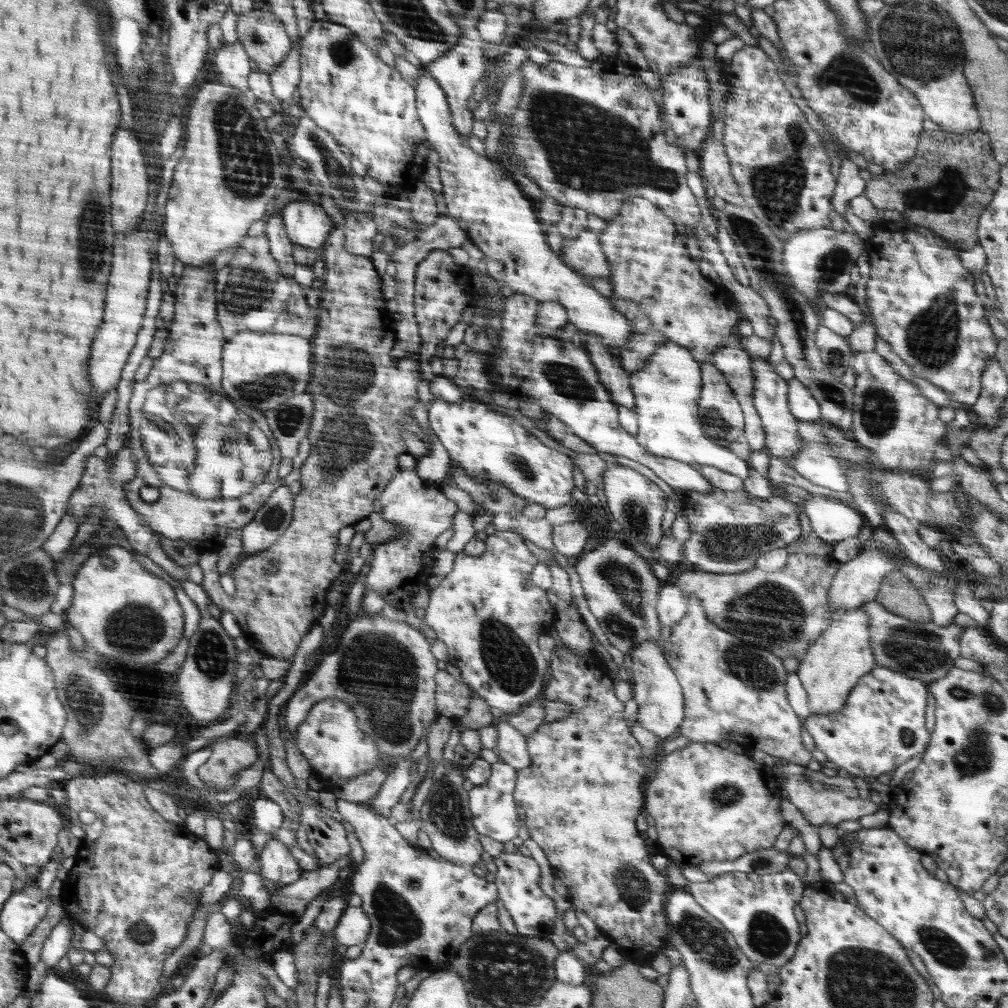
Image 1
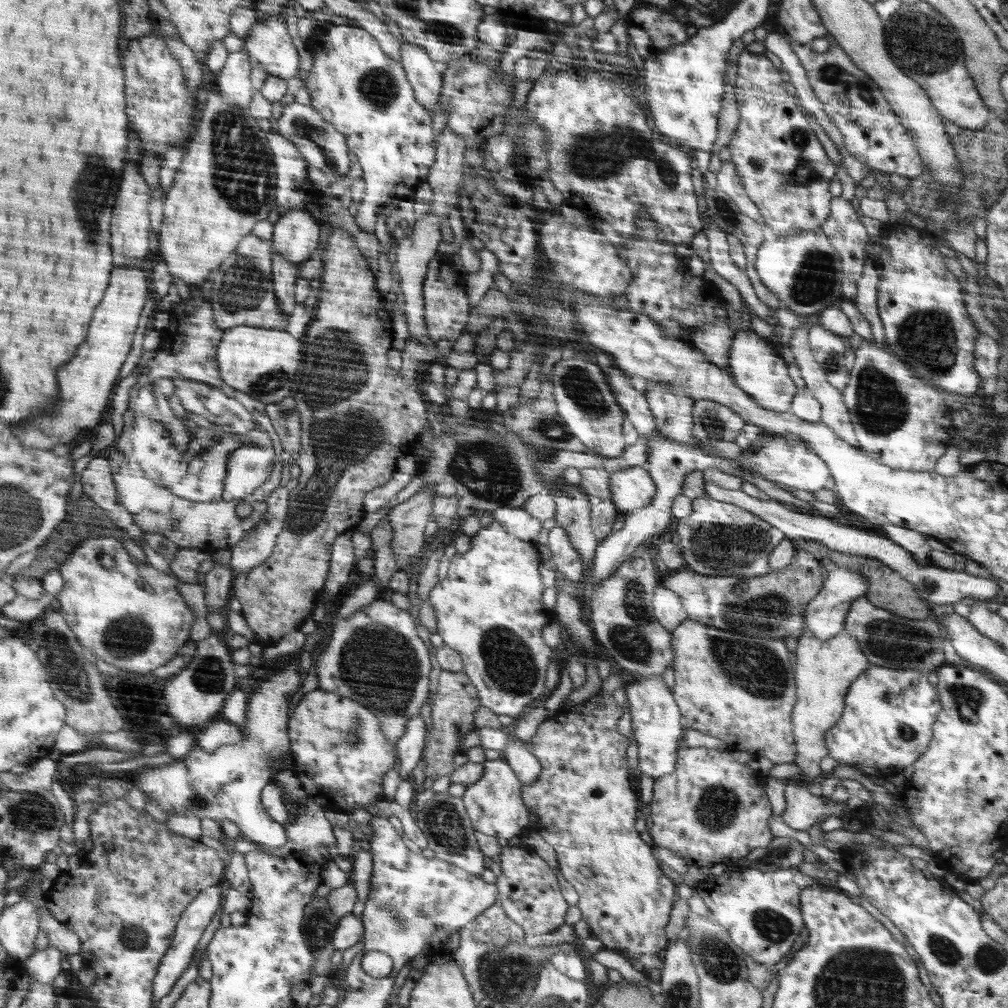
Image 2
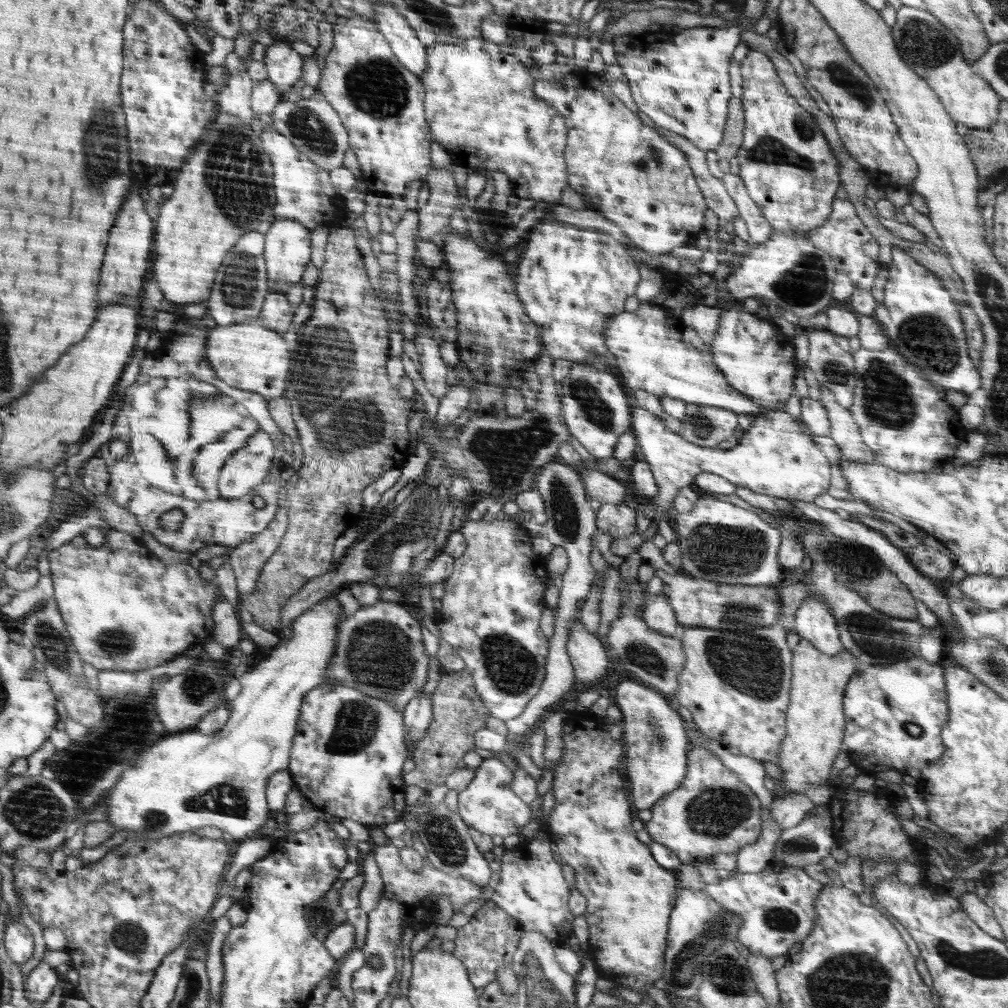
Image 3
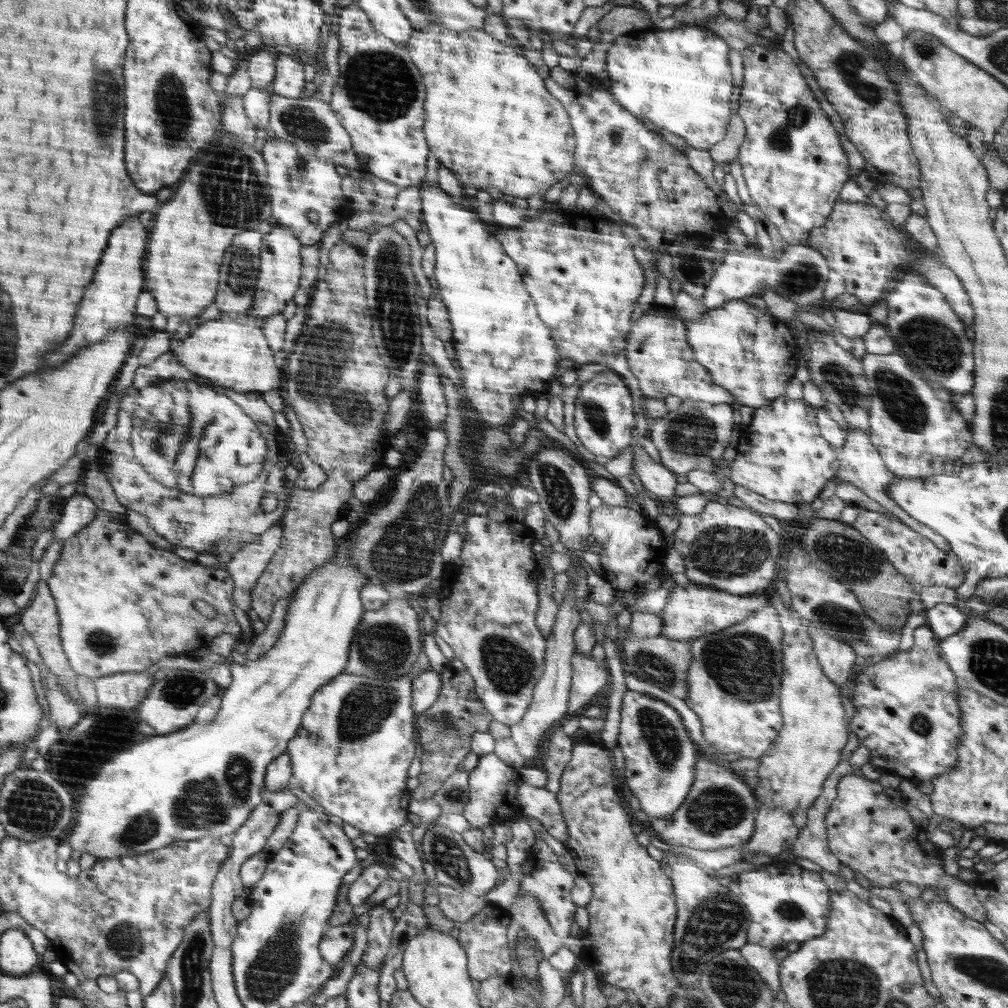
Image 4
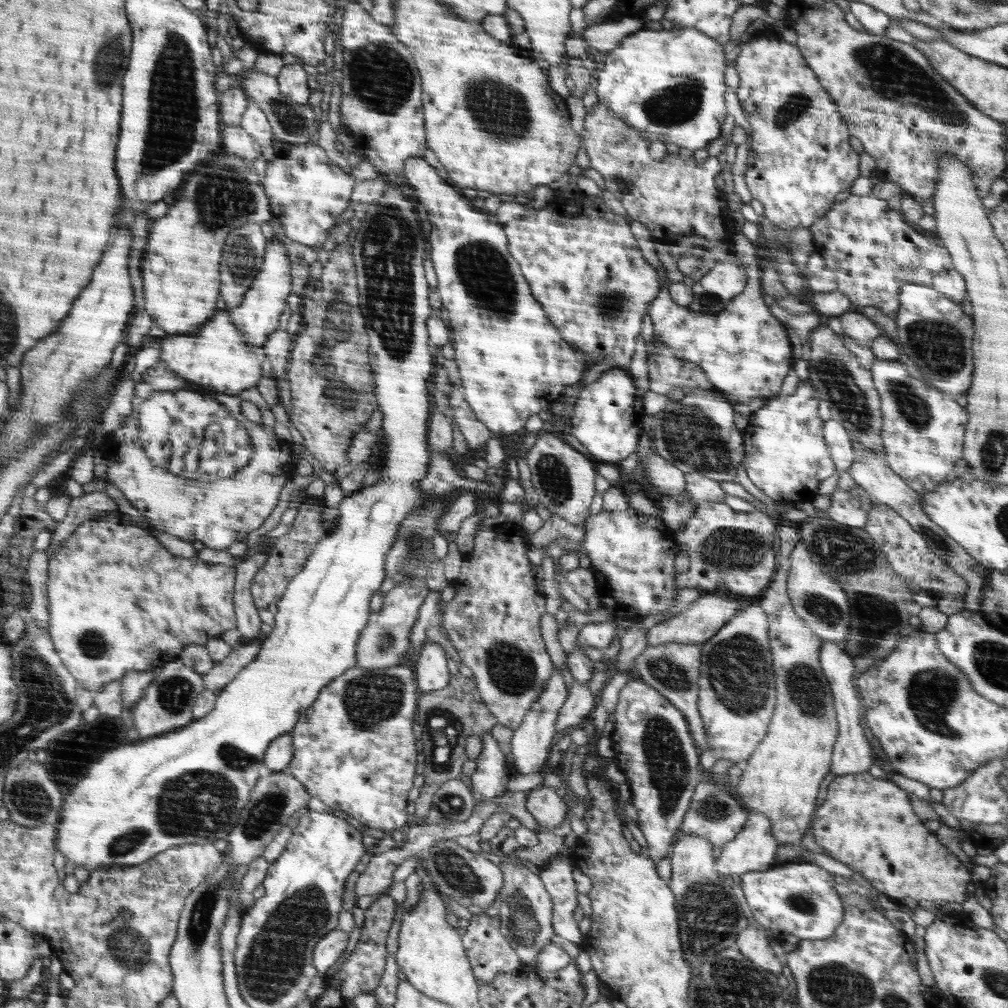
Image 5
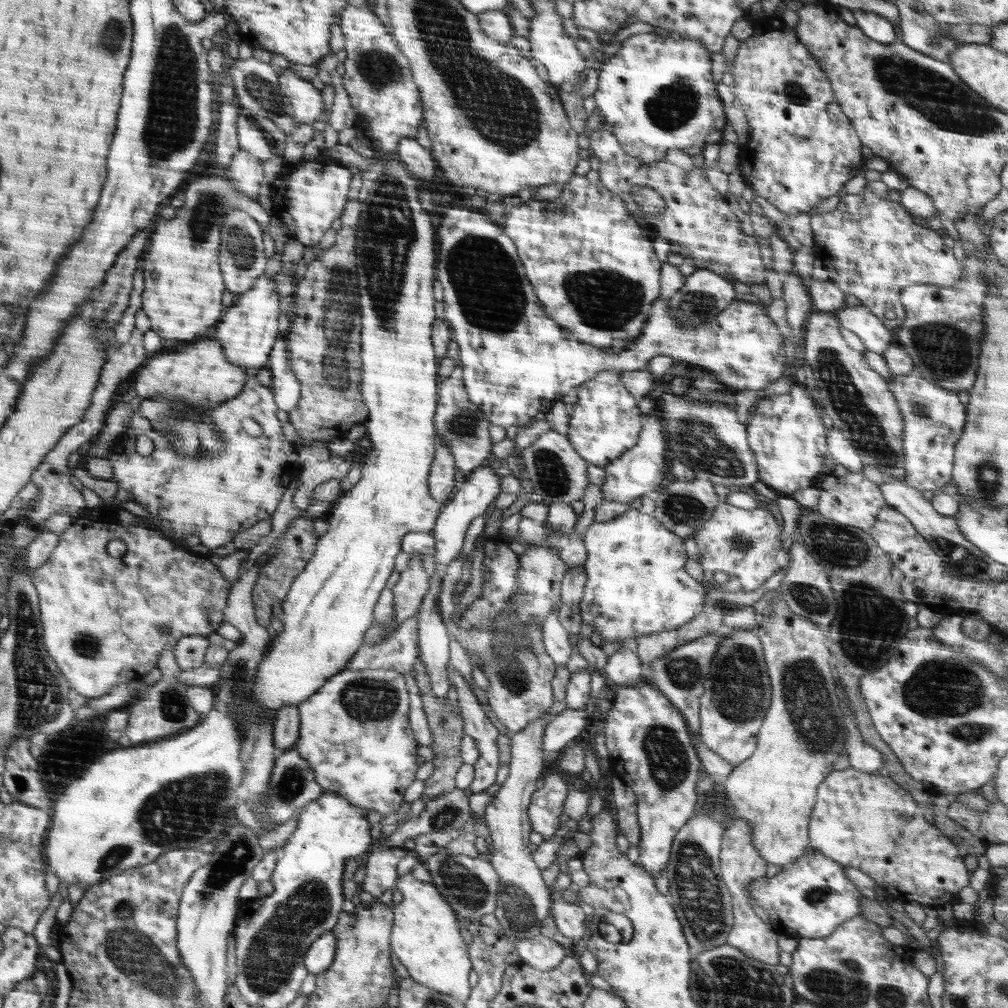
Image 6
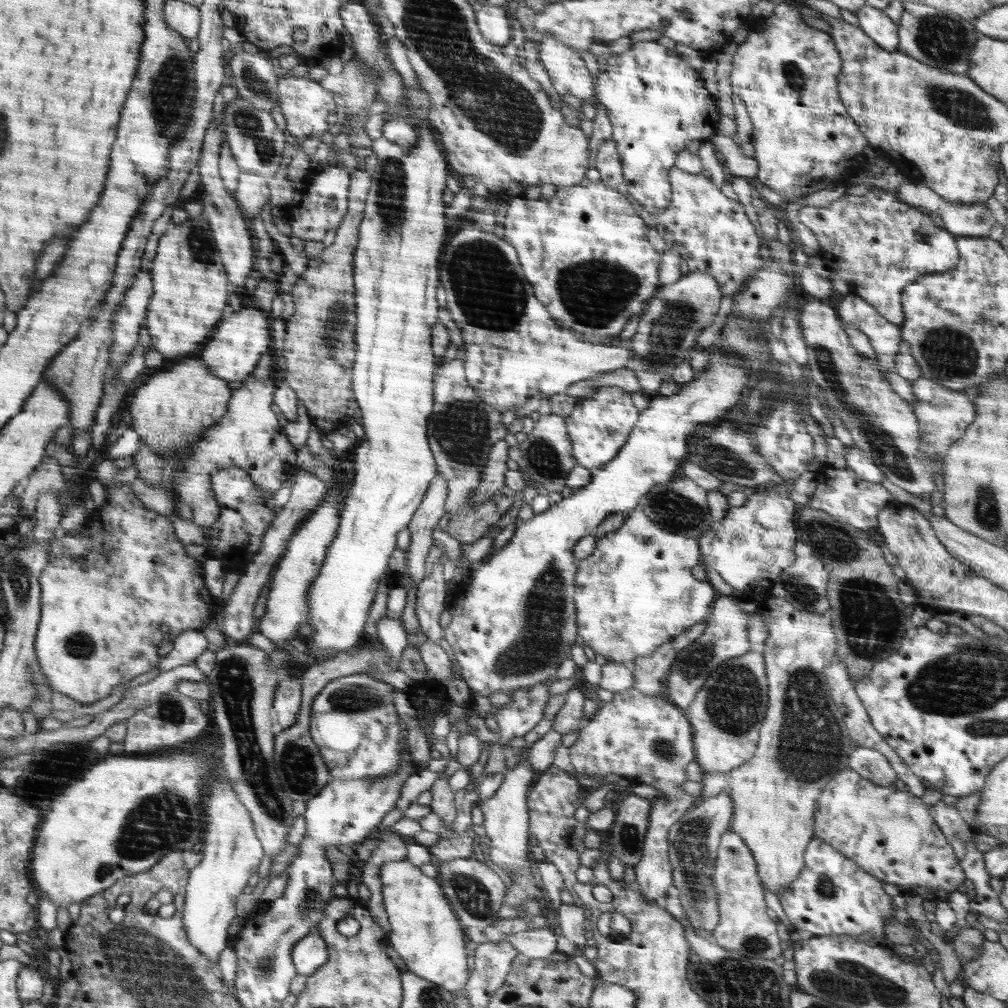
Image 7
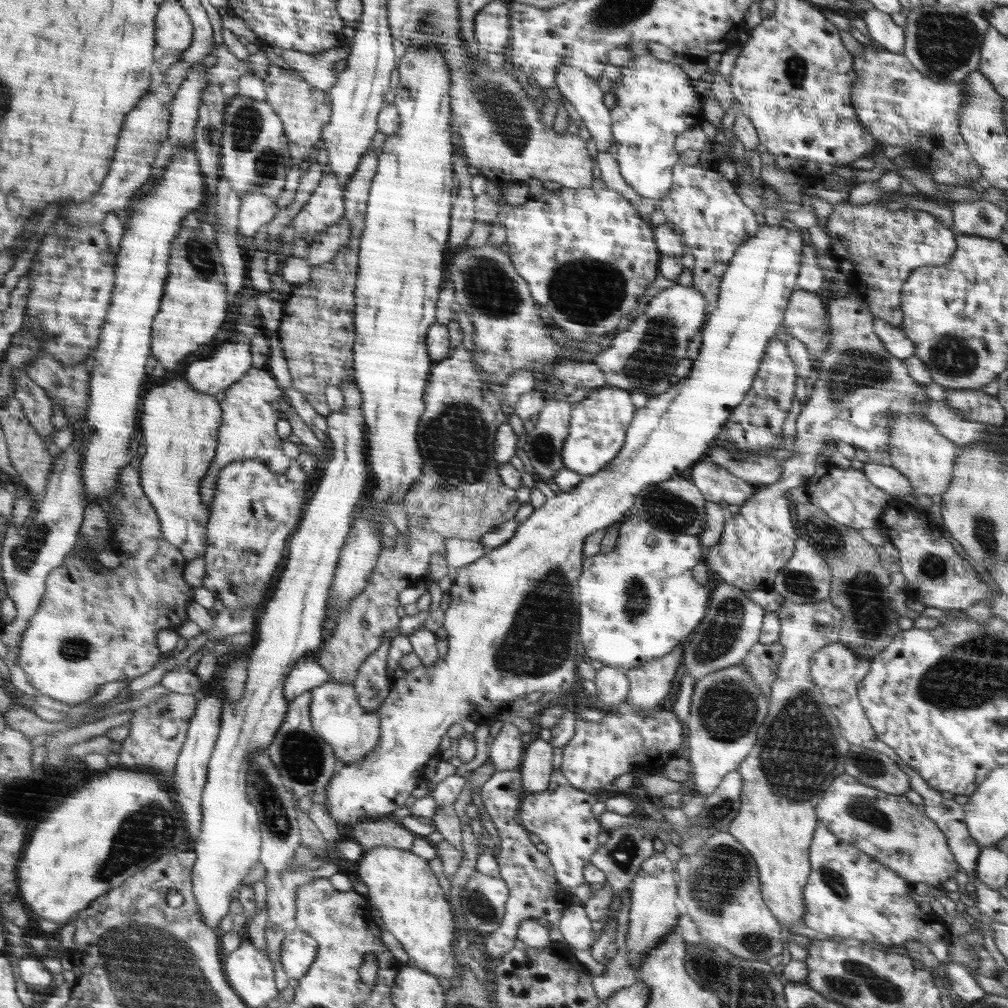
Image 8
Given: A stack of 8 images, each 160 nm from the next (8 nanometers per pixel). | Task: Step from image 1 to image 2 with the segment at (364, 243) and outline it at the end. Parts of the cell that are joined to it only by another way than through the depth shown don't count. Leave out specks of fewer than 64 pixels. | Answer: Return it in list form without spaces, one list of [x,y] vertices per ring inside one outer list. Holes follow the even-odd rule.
[[[330,25],[326,32],[318,30],[314,33],[314,41],[308,40],[308,43],[313,52],[312,70],[303,80],[303,86],[310,94],[310,104],[345,137],[347,147],[358,156],[358,162],[364,168],[366,196],[357,206],[354,220],[362,232],[374,233],[380,206],[392,196],[412,196],[418,182],[424,182],[422,176],[429,176],[428,170],[435,164],[438,143],[431,127],[432,112],[415,98],[414,87],[408,82],[401,63],[384,54],[379,39],[369,31],[357,25]]]

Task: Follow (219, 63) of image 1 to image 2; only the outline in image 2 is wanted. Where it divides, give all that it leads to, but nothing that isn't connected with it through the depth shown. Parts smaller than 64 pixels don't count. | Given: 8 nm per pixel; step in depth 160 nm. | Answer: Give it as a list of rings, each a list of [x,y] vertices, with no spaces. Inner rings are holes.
[[[244,48],[238,52],[229,53],[224,66],[214,75],[220,88],[219,92],[242,109],[249,107],[252,95],[256,91],[251,83],[252,68],[248,57]]]

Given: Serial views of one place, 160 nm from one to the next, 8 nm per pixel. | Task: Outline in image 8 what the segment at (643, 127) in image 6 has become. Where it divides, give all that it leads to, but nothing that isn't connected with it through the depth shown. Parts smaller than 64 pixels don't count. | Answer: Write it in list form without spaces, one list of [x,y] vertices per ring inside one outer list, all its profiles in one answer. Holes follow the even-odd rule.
[[[650,53],[632,57],[620,67],[621,77],[612,82],[609,93],[616,97],[611,107],[611,129],[614,138],[614,153],[618,156],[619,170],[627,183],[642,197],[661,200],[669,194],[674,184],[672,166],[678,162],[678,152],[674,150],[674,140],[679,134],[700,126],[705,121],[701,104],[703,94],[692,85],[690,77],[673,61],[657,59]]]

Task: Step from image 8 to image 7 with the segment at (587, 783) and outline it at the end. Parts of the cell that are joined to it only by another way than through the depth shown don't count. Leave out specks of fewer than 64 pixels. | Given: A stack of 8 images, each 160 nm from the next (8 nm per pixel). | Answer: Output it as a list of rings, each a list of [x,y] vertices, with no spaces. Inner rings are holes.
[[[632,686],[614,694],[612,701],[602,703],[569,747],[570,762],[578,774],[606,776],[612,773],[627,784],[650,784],[662,792],[662,796],[649,800],[650,824],[646,828],[644,852],[634,867],[640,894],[649,901],[663,903],[672,888],[673,867],[668,860],[670,840],[666,838],[668,831],[694,806],[694,796],[681,787],[686,780],[686,766],[694,762],[695,744],[692,744],[690,723],[664,696],[645,695]]]

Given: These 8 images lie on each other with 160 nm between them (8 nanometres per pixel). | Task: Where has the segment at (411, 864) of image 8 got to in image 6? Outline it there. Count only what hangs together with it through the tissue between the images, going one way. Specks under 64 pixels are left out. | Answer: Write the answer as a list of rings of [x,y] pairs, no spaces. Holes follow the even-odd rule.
[[[411,873],[397,875],[395,883],[403,900],[391,908],[394,914],[391,938],[393,953],[410,973],[410,978],[432,990],[449,994],[458,1002],[466,1002],[473,989],[468,984],[471,958],[468,958],[455,910],[450,908],[438,888],[428,882],[414,880]]]

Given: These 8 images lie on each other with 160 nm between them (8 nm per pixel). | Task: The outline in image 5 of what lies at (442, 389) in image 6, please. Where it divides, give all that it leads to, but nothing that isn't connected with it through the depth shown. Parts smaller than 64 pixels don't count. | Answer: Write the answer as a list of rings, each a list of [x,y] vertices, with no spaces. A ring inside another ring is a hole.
[[[436,349],[436,363],[440,368],[444,367],[448,371],[448,378],[452,384],[452,391],[447,395],[450,407],[454,413],[454,422],[458,426],[458,430],[462,432],[469,446],[469,450],[475,451],[480,448],[488,438],[490,432],[484,423],[480,422],[478,416],[472,410],[470,404],[467,403],[466,395],[463,393],[463,384],[460,374],[458,374],[458,366],[454,360],[446,360],[440,349]]]

